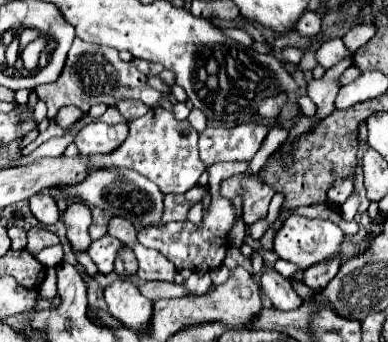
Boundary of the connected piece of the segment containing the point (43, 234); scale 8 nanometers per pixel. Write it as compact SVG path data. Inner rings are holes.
M33 225L27 231L27 251L31 251L33 255L39 253L41 249L45 249L45 247L55 245L55 243L59 243L59 237L53 231L45 229L45 227L35 227Z

